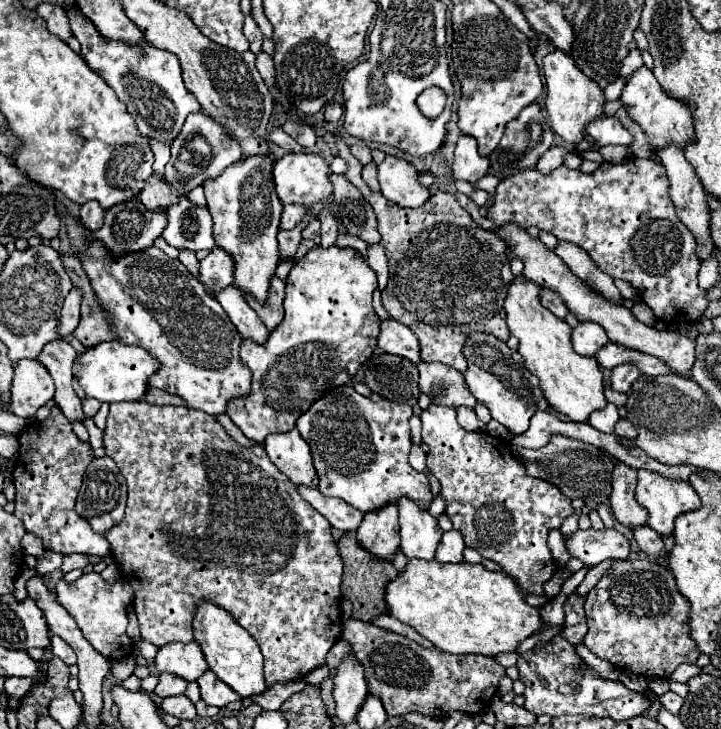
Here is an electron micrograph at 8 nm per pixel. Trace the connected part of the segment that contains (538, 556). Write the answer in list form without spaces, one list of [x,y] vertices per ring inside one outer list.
[[[432,404],[420,418],[422,440],[430,446],[426,456],[428,472],[440,478],[442,496],[448,504],[446,514],[464,536],[464,544],[500,564],[522,588],[544,594],[542,584],[556,570],[546,536],[548,530],[560,528],[562,520],[574,514],[570,498],[558,486],[530,476],[506,440],[486,432],[464,430],[456,420],[454,408]]]

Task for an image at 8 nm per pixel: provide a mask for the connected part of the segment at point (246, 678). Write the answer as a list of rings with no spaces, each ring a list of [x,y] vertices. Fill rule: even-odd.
[[[206,598],[198,600],[192,628],[194,628],[194,640],[200,644],[210,670],[222,682],[226,682],[242,698],[248,698],[252,694],[262,694],[266,690],[266,682],[262,676],[264,658],[260,654],[260,648],[256,640],[250,636],[250,632],[244,630],[228,610]]]

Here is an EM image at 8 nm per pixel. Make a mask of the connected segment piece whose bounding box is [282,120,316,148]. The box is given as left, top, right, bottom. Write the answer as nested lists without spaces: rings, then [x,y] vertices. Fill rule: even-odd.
[[[286,122],[282,126],[298,144],[302,144],[304,148],[312,148],[316,142],[316,132],[308,126],[308,124],[300,124],[300,122]]]

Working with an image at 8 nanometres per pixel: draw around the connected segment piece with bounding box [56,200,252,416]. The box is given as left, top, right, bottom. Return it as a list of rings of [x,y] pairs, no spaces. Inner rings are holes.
[[[58,200],[56,212],[66,224],[70,244],[90,278],[116,340],[140,346],[160,362],[160,368],[148,378],[152,388],[176,394],[188,408],[212,416],[226,412],[226,400],[250,392],[252,376],[250,370],[240,364],[238,356],[242,342],[240,332],[230,324],[230,318],[218,300],[206,292],[206,286],[190,274],[180,260],[166,256],[156,246],[112,256],[112,252],[82,226],[82,220],[68,214],[68,208]]]

